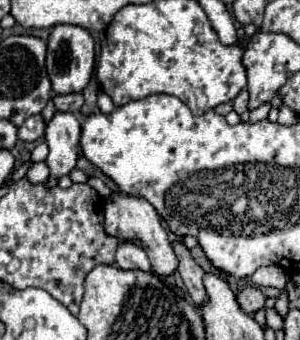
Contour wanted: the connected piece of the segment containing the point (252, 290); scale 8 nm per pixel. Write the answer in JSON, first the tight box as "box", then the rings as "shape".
{"box":[236,287,266,315],"shape":[[[246,287],[246,289],[242,289],[242,291],[236,295],[236,299],[238,299],[240,309],[242,309],[244,313],[248,313],[248,315],[256,313],[256,311],[258,311],[260,307],[264,307],[264,303],[266,303],[266,297],[262,295],[262,291],[260,291],[258,287]]]}

